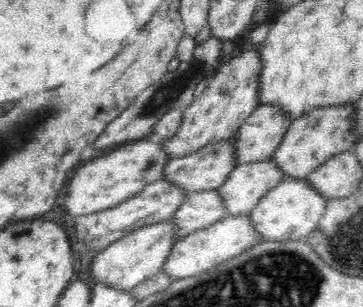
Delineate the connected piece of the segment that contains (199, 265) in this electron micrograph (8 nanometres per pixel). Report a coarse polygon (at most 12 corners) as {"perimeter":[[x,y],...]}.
{"perimeter":[[250,213],[174,243],[161,271],[192,277],[262,242]]}

